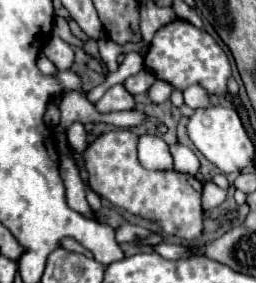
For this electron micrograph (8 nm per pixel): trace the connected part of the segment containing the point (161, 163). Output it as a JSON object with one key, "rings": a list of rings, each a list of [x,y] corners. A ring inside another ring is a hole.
{"rings":[[[153,134],[141,136],[139,146],[137,146],[137,156],[139,156],[141,166],[145,166],[147,170],[171,170],[173,168],[169,146],[159,136],[153,136]]]}

